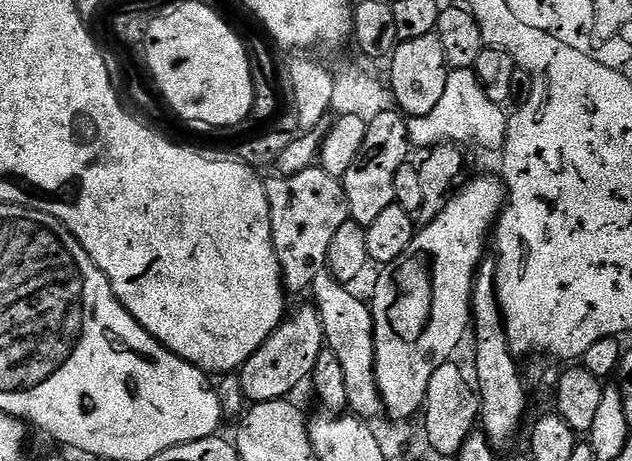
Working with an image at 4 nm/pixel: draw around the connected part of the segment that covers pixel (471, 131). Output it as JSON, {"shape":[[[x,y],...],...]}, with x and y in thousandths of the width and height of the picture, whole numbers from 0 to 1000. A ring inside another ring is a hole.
{"shape":[[[718,150],[710,152],[704,202],[679,249],[650,254],[644,260],[646,299],[657,321],[661,317],[680,323],[704,310],[737,315],[737,310],[750,306],[756,317],[788,332],[796,325],[799,315],[804,256],[799,234],[782,223],[763,197],[752,152]]]}

